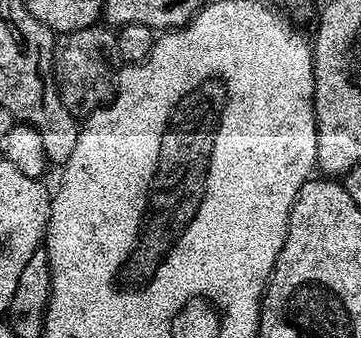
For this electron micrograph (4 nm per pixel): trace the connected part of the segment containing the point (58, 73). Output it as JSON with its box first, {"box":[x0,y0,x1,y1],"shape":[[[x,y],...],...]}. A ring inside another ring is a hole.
{"box":[54,25,122,119],"shape":[[[100,25],[67,32],[57,38],[54,46],[54,77],[65,108],[77,119],[85,119],[99,108],[113,102],[117,74],[122,62],[117,36]]]}

